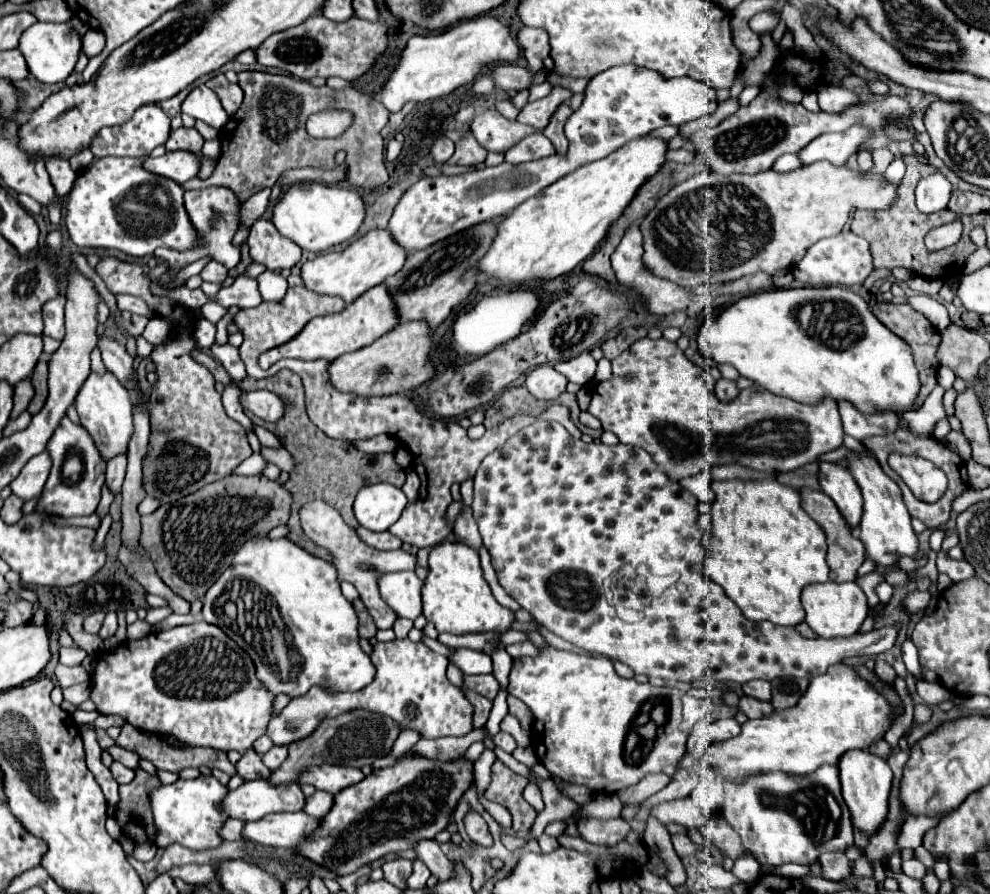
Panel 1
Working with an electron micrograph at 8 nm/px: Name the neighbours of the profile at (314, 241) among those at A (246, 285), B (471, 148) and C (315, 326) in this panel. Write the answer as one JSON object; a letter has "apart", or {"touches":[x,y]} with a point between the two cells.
{"A":"apart","B":"apart","C":"apart"}

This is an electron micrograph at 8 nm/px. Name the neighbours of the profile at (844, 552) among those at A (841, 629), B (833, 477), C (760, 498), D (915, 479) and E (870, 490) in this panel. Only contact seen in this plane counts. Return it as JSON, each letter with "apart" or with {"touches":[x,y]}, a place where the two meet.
{"A":{"touches":[843,582]},"B":{"touches":[838,510]},"C":{"touches":[822,532]},"D":"apart","E":{"touches":[862,543]}}

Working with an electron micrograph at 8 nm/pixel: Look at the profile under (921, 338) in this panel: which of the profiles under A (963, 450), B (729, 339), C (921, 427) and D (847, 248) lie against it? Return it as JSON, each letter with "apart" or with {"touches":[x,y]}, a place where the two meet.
{"A":"apart","B":{"touches":[906,344]},"C":{"touches":[925,398]},"D":"apart"}

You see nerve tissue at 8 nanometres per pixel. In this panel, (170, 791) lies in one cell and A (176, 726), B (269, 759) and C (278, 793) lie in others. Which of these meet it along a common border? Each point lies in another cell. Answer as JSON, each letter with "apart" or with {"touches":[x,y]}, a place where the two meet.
{"A":"apart","B":"apart","C":{"touches":[221,802]}}

